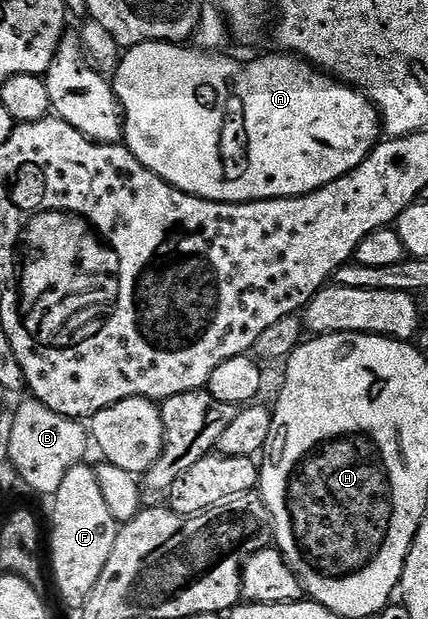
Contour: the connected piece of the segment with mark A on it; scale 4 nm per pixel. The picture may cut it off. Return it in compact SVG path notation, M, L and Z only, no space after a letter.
M138 44L138 45L136 45L136 47L135 47L135 48L127 48L127 49L125 49L125 52L124 52L124 55L123 55L123 56L122 56L122 57L121 57L121 59L119 59L119 61L118 61L118 63L117 63L117 65L116 65L116 67L115 67L115 68L114 68L114 69L113 69L113 72L112 72L112 87L113 87L113 89L114 89L114 94L115 94L115 96L117 96L117 98L118 98L118 103L119 103L119 104L121 104L121 106L122 106L122 110L123 110L123 113L124 113L124 144L125 144L125 147L127 147L127 148L129 148L129 149L130 149L130 153L132 153L132 154L133 154L133 156L134 156L134 157L135 157L135 158L136 158L136 159L137 159L137 160L139 160L139 161L140 161L140 162L141 162L141 164L142 164L142 165L143 165L143 166L144 166L144 167L145 167L145 168L147 168L147 169L148 169L148 170L152 170L152 171L153 171L153 172L154 172L154 173L156 173L156 174L157 174L157 176L159 176L159 177L160 177L160 178L164 178L164 179L165 179L165 180L166 180L166 181L168 181L168 182L169 182L169 183L170 183L170 184L171 184L171 186L172 186L172 187L173 187L173 188L178 188L178 189L180 189L180 190L181 190L181 192L191 192L191 194L193 194L193 196L199 196L199 197L200 197L200 198L204 198L204 199L205 199L205 200L219 200L219 201L220 201L220 202L224 202L224 203L225 203L225 204L247 204L247 203L248 203L248 201L249 201L249 200L271 200L271 199L272 199L272 198L284 198L284 197L285 197L285 196L306 196L306 195L307 195L307 194L309 194L309 193L310 193L310 192L314 192L314 191L316 191L316 190L317 190L317 188L322 188L322 187L323 187L323 186L324 186L324 185L325 185L325 184L331 184L331 183L332 183L332 182L336 182L336 181L337 181L337 180L339 180L339 179L340 179L340 177L341 177L341 176L343 176L343 175L344 175L344 174L348 174L348 173L349 173L349 172L351 172L351 170L352 170L352 169L354 169L354 168L355 168L355 167L356 167L356 166L360 166L360 162L364 162L364 161L365 161L365 160L367 160L367 159L368 159L368 157L369 157L369 156L370 156L370 152L371 152L371 151L372 151L372 149L373 149L373 148L374 148L374 147L376 147L376 145L378 145L378 144L379 144L379 143L380 143L380 141L381 141L381 140L382 140L382 139L383 139L383 136L384 136L384 133L383 133L383 131L382 131L382 117L381 117L381 116L379 116L379 115L378 115L378 107L376 107L376 105L374 105L374 103L373 103L373 102L372 102L372 101L371 101L371 100L370 100L370 99L368 99L368 97L367 97L367 96L366 96L366 95L364 95L364 94L363 94L363 93L362 93L362 92L360 92L360 91L358 91L358 89L357 89L357 88L355 88L355 87L353 87L353 86L351 86L351 85L348 85L348 84L344 84L344 83L341 83L341 82L339 82L339 81L338 81L338 80L337 80L337 79L335 79L335 77L333 77L333 76L331 76L331 75L329 75L329 74L327 74L327 73L325 73L325 72L323 72L323 71L321 71L321 70L319 70L319 69L317 69L317 68L315 68L315 67L314 67L314 65L313 65L313 64L307 64L307 63L306 63L306 61L305 61L305 60L303 60L303 59L302 59L302 57L301 57L301 56L296 56L296 55L293 55L293 54L277 54L277 55L278 55L278 56L262 56L262 57L260 57L260 58L259 58L259 60L250 60L250 61L248 61L248 62L247 62L247 64L245 64L245 62L244 62L244 61L242 61L242 60L233 60L233 58L232 58L232 57L230 57L230 56L218 56L218 55L222 55L222 54L215 54L215 53L214 53L214 52L213 52L213 51L210 51L210 50L195 50L195 49L194 49L194 48L193 48L193 47L191 47L191 48L192 48L192 49L190 49L190 48L186 48L186 47L190 47L190 46L183 46L183 45L182 45L182 44Z

